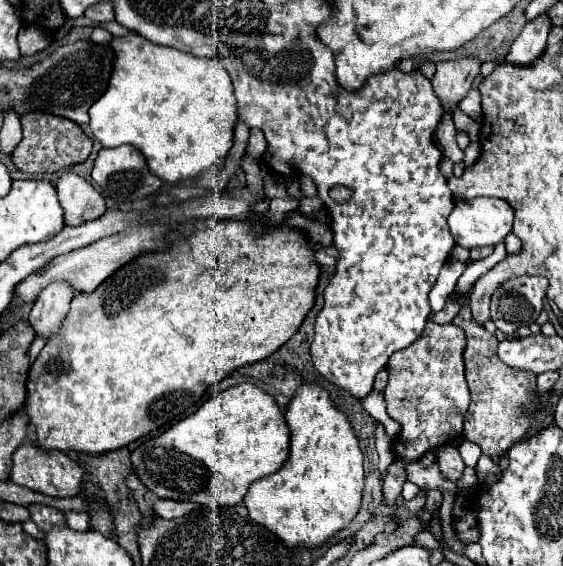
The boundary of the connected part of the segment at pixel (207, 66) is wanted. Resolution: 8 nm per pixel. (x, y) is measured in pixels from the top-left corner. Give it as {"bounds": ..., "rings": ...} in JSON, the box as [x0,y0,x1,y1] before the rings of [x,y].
{"bounds":[88,34,238,184],"rings":[[[130,34],[126,38],[114,38],[112,40],[112,48],[116,50],[116,66],[114,66],[114,72],[112,72],[112,78],[110,78],[110,84],[108,84],[108,90],[106,90],[106,94],[88,112],[90,114],[90,130],[92,130],[94,138],[104,148],[116,148],[116,146],[122,146],[122,144],[134,146],[136,150],[140,150],[144,154],[150,172],[154,176],[158,176],[162,182],[168,182],[168,184],[178,184],[178,182],[196,178],[198,174],[206,172],[212,166],[222,168],[224,162],[226,162],[226,156],[228,156],[228,152],[230,152],[230,148],[234,144],[234,124],[238,120],[234,86],[232,86],[232,80],[230,80],[226,68],[216,58],[196,58],[196,56],[184,54],[180,50],[172,50],[172,48],[166,48],[166,46],[156,46],[156,44],[148,42],[146,38],[140,38],[138,34]]]}

